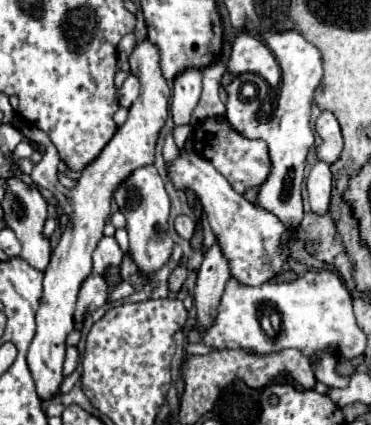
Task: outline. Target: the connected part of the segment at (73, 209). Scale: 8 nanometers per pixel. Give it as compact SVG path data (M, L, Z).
M144 38L142 42L136 42L132 54L130 54L130 72L140 78L140 96L130 106L128 120L116 130L108 146L100 152L100 158L92 162L92 166L84 168L84 174L78 180L78 186L74 190L64 188L55 171L61 159L50 138L32 124L22 124L22 134L36 144L45 147L42 160L34 166L32 178L36 185L50 190L62 206L62 212L68 214L70 224L64 228L62 238L58 246L52 252L48 270L44 270L44 294L40 298L40 308L36 314L36 336L28 348L28 368L32 372L32 378L36 382L36 392L40 400L46 400L54 394L58 394L58 388L64 380L62 376L62 362L66 352L66 336L74 330L74 308L76 298L80 292L80 286L84 278L92 274L92 252L102 238L102 230L106 224L106 218L110 216L110 200L116 190L116 186L138 166L152 164L154 162L154 148L158 134L168 118L168 102L170 102L170 88L168 82L162 76L160 70L160 52L156 50L156 44L150 38Z

